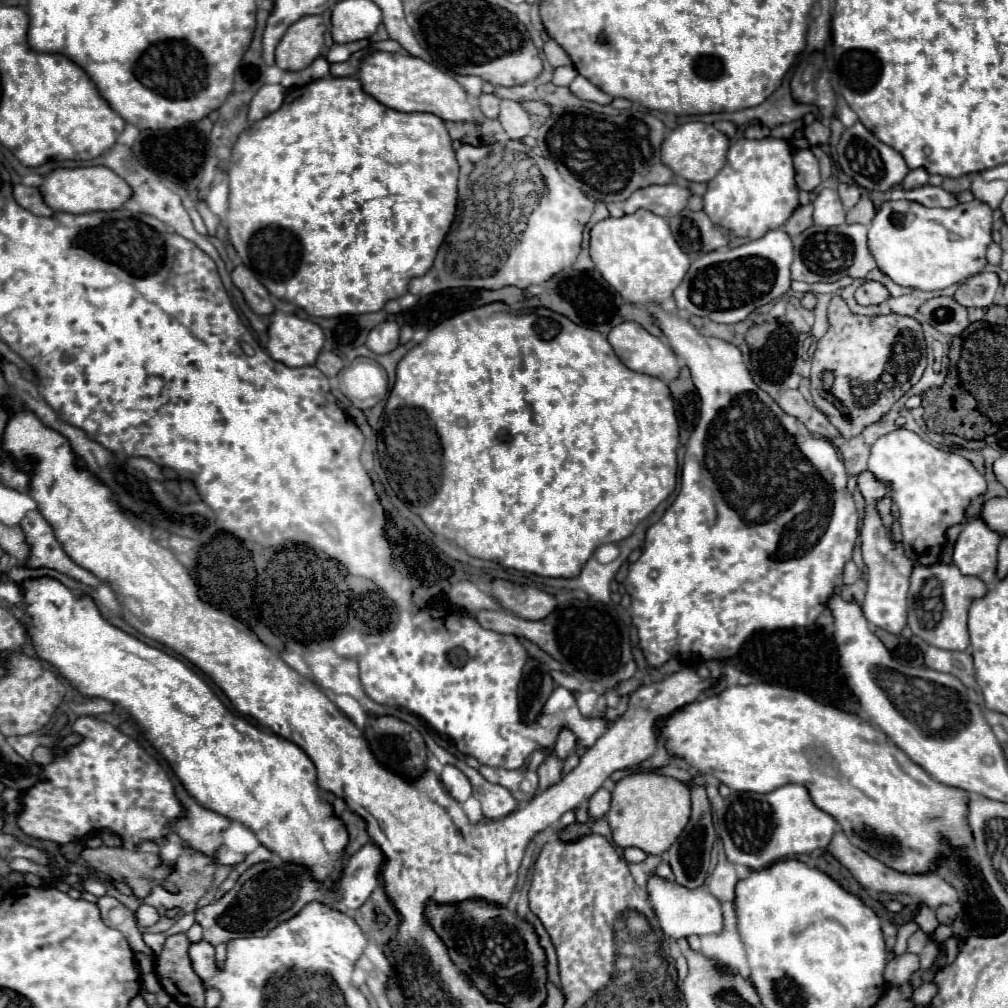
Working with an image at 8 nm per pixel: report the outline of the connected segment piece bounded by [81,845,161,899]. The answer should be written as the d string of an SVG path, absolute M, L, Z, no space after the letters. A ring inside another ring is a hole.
M87 847L81 851L83 859L99 873L111 877L113 881L127 883L135 897L143 899L149 895L151 873L161 865L157 853L139 851L133 847Z

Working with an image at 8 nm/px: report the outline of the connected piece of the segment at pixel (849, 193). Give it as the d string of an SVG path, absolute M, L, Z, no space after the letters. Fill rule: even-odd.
M841 183L839 185L839 197L843 201L845 207L853 207L859 203L859 197L861 197L861 189L857 185L845 185Z

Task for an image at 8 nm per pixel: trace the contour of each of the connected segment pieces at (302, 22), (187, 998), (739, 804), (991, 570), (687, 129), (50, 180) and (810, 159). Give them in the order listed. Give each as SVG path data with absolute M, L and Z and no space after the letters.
M307 15L295 21L275 49L275 61L279 69L299 71L311 65L323 47L325 23L321 15Z
M173 935L167 939L165 949L157 955L155 973L163 989L183 1007L203 1007L205 987L199 975L193 971L189 959L189 941L185 935Z
M789 783L773 793L737 793L727 799L727 807L717 813L717 835L725 845L731 863L759 871L777 859L811 853L829 845L837 831L837 821L815 807L807 787Z
M983 519L969 521L957 537L953 561L963 575L975 575L991 585L997 579L997 547L1001 535L983 523Z
M689 121L685 125L679 125L675 131L667 135L661 147L661 159L667 167L673 169L675 175L687 181L711 181L721 171L727 151L729 151L727 135L723 135L709 123Z
M75 167L75 169L55 169L45 177L41 185L41 193L47 205L53 211L67 211L67 213L91 213L91 211L115 211L131 199L133 189L115 175L109 167Z
M799 149L793 155L793 163L795 163L795 181L797 187L803 191L813 191L815 187L819 187L821 177L819 177L819 161L817 157L809 151L809 149Z

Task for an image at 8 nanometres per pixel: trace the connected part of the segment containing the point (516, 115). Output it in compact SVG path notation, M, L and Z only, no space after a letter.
M501 101L501 111L497 119L511 139L523 139L533 129L529 113L523 111L517 101Z

